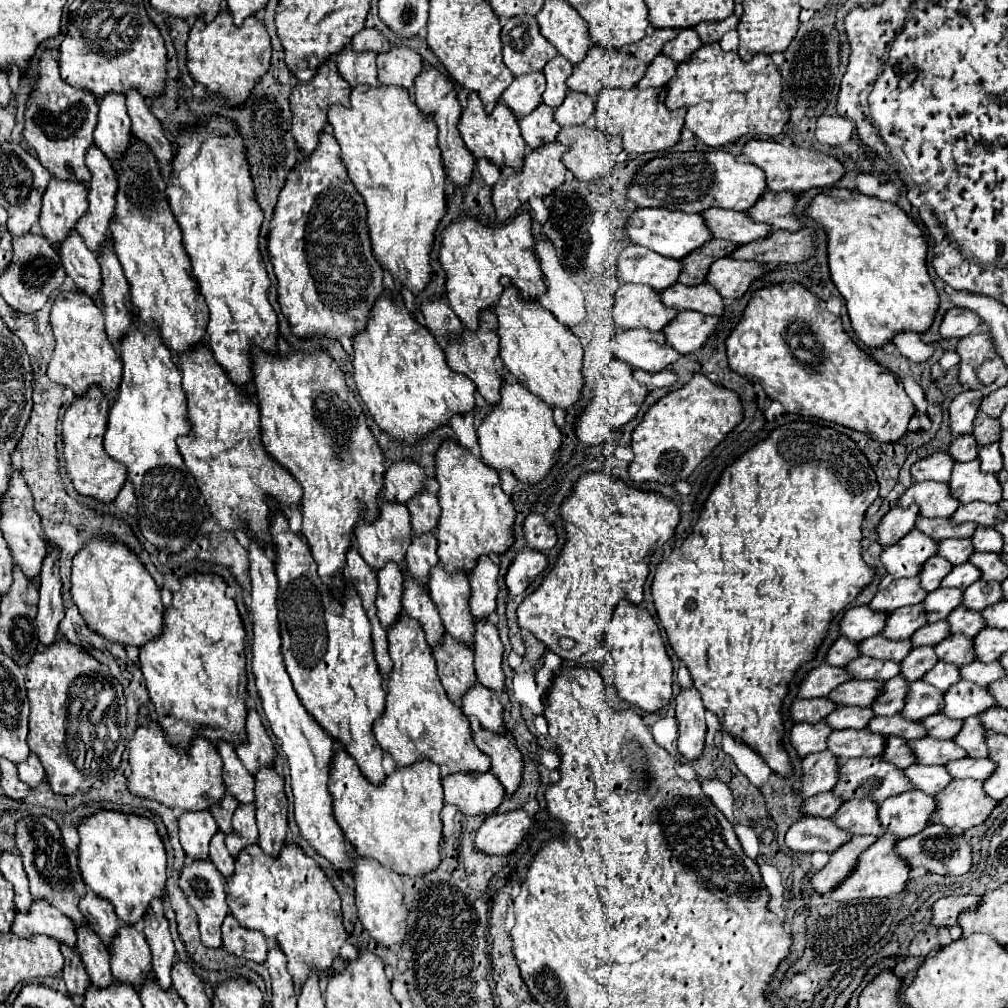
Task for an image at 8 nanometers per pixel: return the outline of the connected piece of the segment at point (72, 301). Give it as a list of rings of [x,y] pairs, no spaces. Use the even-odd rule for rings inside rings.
[[[61,291],[53,301],[51,327],[55,335],[55,349],[47,369],[49,379],[71,387],[77,397],[83,397],[91,385],[97,385],[105,395],[117,393],[123,367],[117,359],[115,347],[107,339],[99,307],[81,291]]]

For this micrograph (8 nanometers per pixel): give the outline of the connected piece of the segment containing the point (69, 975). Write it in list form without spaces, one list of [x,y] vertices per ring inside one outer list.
[[[61,945],[61,953],[65,957],[65,967],[63,967],[63,979],[67,983],[69,995],[85,995],[89,987],[89,977],[87,971],[79,959],[79,955],[73,953],[67,945]]]

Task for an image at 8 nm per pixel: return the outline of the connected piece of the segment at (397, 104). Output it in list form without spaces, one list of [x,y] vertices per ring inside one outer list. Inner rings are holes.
[[[357,85],[353,87],[351,91],[351,107],[337,107],[333,105],[331,111],[329,111],[329,123],[333,127],[333,135],[341,147],[341,157],[343,157],[343,163],[347,167],[347,173],[349,173],[349,179],[353,181],[353,185],[359,189],[359,195],[363,197],[365,201],[365,207],[367,207],[367,227],[369,227],[369,239],[371,239],[371,249],[373,249],[373,255],[375,259],[379,261],[379,265],[383,269],[387,269],[391,273],[391,277],[401,283],[405,289],[409,289],[411,293],[419,293],[427,287],[429,279],[431,279],[431,273],[433,273],[433,267],[431,267],[431,249],[433,249],[433,241],[435,241],[435,229],[439,225],[439,221],[443,219],[445,215],[445,171],[443,171],[443,163],[441,163],[441,157],[439,157],[439,147],[437,147],[437,127],[433,125],[433,121],[429,117],[425,117],[415,101],[411,99],[411,93],[403,87],[365,87],[365,85]]]

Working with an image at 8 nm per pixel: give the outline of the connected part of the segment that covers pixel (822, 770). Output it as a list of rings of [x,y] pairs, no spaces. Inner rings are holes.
[[[829,751],[811,753],[803,759],[803,779],[801,779],[801,797],[813,797],[825,791],[831,791],[839,779],[839,759]]]

